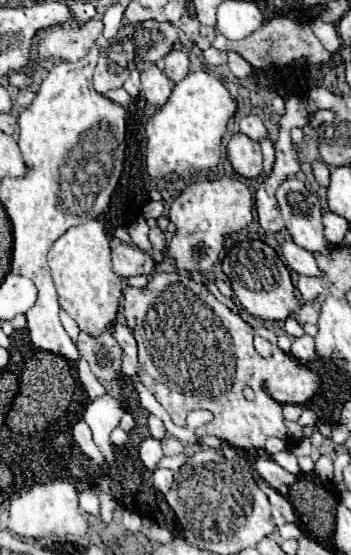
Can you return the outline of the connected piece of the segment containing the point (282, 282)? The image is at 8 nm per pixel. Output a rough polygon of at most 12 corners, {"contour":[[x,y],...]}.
{"contour":[[261,240],[239,242],[221,268],[251,316],[297,310],[289,270]]}

